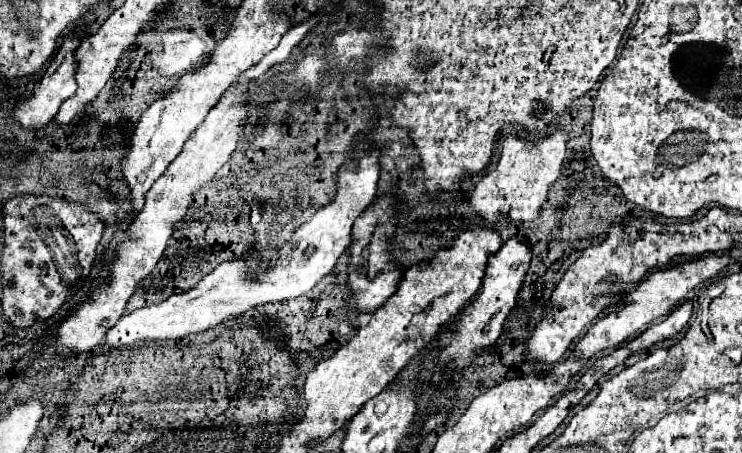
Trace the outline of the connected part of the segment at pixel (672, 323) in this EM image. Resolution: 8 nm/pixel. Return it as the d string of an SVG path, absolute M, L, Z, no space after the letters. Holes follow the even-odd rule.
M683 303L681 307L677 307L673 313L670 313L666 321L659 324L654 324L648 331L651 332L651 346L666 339L675 337L681 333L681 329L687 325L689 317L691 317L691 303ZM656 331L658 331L658 337L656 337ZM660 331L660 337L659 337Z

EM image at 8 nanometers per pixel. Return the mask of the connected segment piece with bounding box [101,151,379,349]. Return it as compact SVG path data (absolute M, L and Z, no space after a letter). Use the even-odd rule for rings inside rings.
M377 151L359 159L357 163L347 161L337 175L339 189L335 199L329 205L321 207L311 221L301 225L293 233L291 241L285 241L275 249L253 251L239 259L225 261L217 265L209 275L205 275L203 281L197 283L197 287L179 295L171 295L163 303L141 307L129 315L119 317L115 325L107 327L101 347L119 349L139 341L183 339L187 335L203 333L207 329L223 325L225 321L241 317L251 309L305 295L321 277L331 273L337 259L345 253L351 241L351 227L355 219L373 201L377 179L379 179ZM263 253L267 255L267 261L263 261L261 257Z

